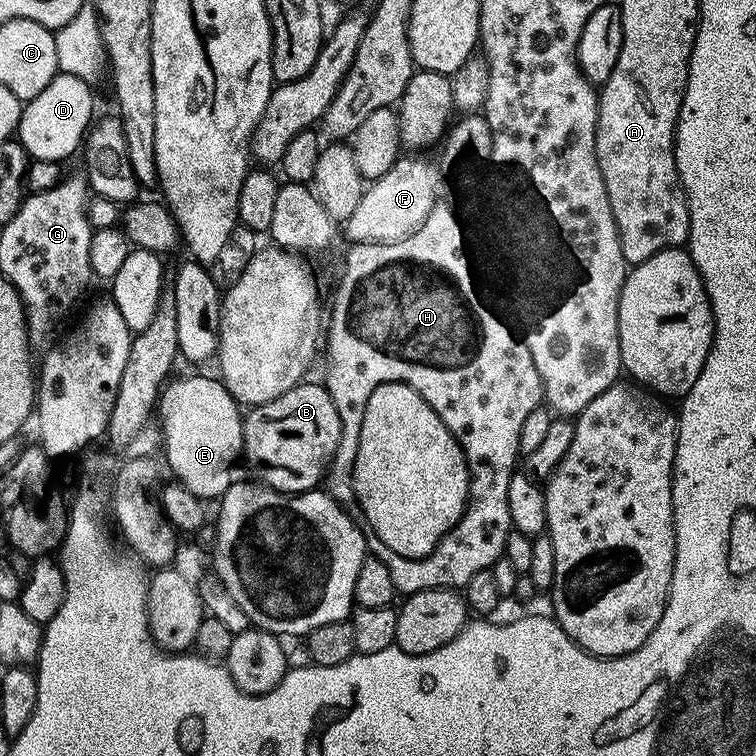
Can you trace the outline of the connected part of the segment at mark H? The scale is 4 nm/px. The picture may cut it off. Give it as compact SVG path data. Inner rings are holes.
M437 202L426 215L426 220L422 222L421 226L400 241L353 243L348 248L350 249L349 252L344 256L344 269L340 272L340 281L336 284L336 294L332 298L332 313L328 316L328 365L324 368L322 383L324 389L330 394L330 398L334 398L334 410L338 410L338 422L340 423L340 442L330 469L331 475L333 477L336 475L338 479L346 479L346 481L353 475L366 404L370 399L370 394L373 394L375 388L382 386L383 383L404 383L416 390L436 411L438 418L445 423L446 429L460 443L464 449L465 460L471 469L471 495L468 498L468 504L465 506L465 512L462 514L461 520L442 537L428 556L411 560L396 554L392 549L388 549L373 534L367 537L367 551L382 562L386 562L386 570L390 570L390 579L393 580L397 593L403 594L405 597L410 597L422 590L434 590L435 588L463 590L474 574L478 571L491 569L492 565L497 564L503 557L507 535L514 531L510 518L510 482L517 471L516 460L518 461L520 456L518 434L522 434L522 422L526 422L530 410L541 407L544 400L544 387L538 378L538 370L534 370L534 360L530 358L530 350L517 333L516 336L512 333L512 324L508 321L507 314L504 313L504 304L496 297L495 290L488 285L488 272L484 269L483 262L472 253L472 248L468 245L468 236L464 233L463 226L460 225L461 217L457 215L454 208L453 212L450 205Z

